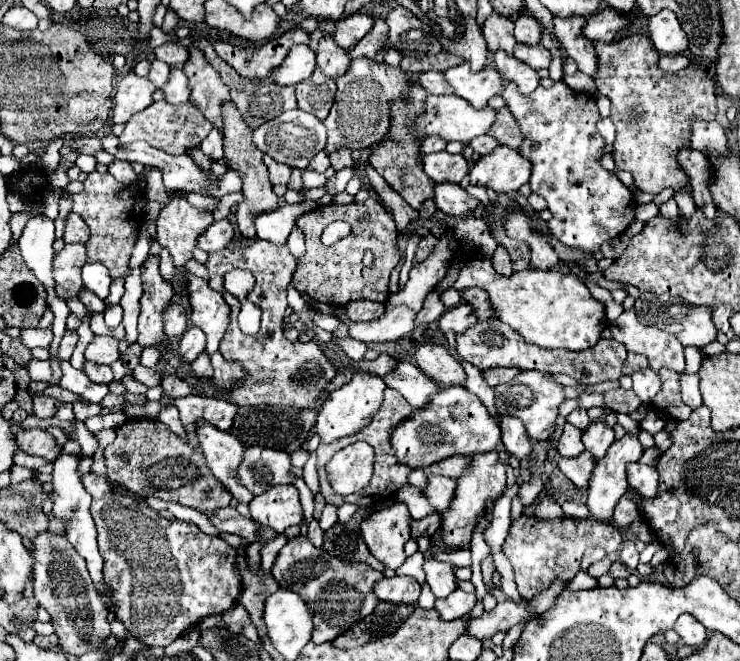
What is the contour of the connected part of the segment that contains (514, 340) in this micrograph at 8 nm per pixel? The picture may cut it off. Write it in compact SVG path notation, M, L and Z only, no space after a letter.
M495 317L473 325L465 335L457 335L457 351L463 359L467 359L479 369L493 369L493 367L539 369L539 371L549 371L549 373L565 373L585 385L619 379L623 375L623 363L627 357L623 343L615 339L599 339L595 347L585 349L581 353L565 351L565 349L543 349L531 343L525 343L519 333L515 333L511 327L507 327Z

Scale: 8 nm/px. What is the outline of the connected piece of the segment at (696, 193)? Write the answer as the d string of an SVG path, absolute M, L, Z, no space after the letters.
M681 149L677 155L679 165L691 179L691 195L695 199L695 205L703 211L707 219L717 217L717 207L711 199L711 183L713 183L713 167L707 155L695 149Z

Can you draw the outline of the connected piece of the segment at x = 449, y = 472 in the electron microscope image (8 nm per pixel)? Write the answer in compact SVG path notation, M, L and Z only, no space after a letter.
M455 455L455 457L449 457L449 459L443 459L439 463L433 463L431 467L427 467L427 473L433 473L433 475L445 475L445 477L451 477L451 479L459 479L463 475L463 471L469 467L469 459L467 457L461 457L461 455Z

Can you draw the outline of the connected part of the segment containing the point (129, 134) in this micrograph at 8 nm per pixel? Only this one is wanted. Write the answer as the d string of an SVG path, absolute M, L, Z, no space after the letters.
M155 101L147 109L139 111L127 121L125 131L121 135L121 143L125 145L133 141L147 141L153 147L163 149L171 155L185 155L189 149L199 147L199 143L209 135L211 129L213 125L209 127L209 119L191 101L181 103L181 105L171 105L167 101Z

